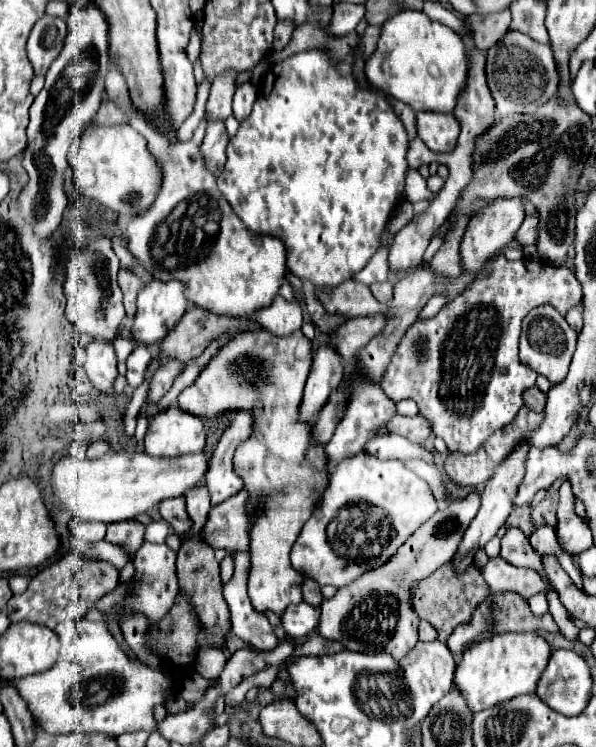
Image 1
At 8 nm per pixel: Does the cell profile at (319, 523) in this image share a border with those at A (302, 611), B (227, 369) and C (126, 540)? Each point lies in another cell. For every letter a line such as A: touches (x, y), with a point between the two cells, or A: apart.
A: apart
B: touches (296, 539)
C: apart

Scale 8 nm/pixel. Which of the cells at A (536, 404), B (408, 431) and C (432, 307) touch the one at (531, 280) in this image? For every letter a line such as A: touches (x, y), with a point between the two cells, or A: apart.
A: touches (523, 393)
B: touches (427, 420)
C: touches (435, 314)

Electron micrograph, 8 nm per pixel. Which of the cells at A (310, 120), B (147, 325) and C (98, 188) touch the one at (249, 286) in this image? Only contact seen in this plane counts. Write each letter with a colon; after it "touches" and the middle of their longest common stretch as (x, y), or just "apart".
A: touches (246, 225)
B: touches (179, 281)
C: touches (155, 157)

